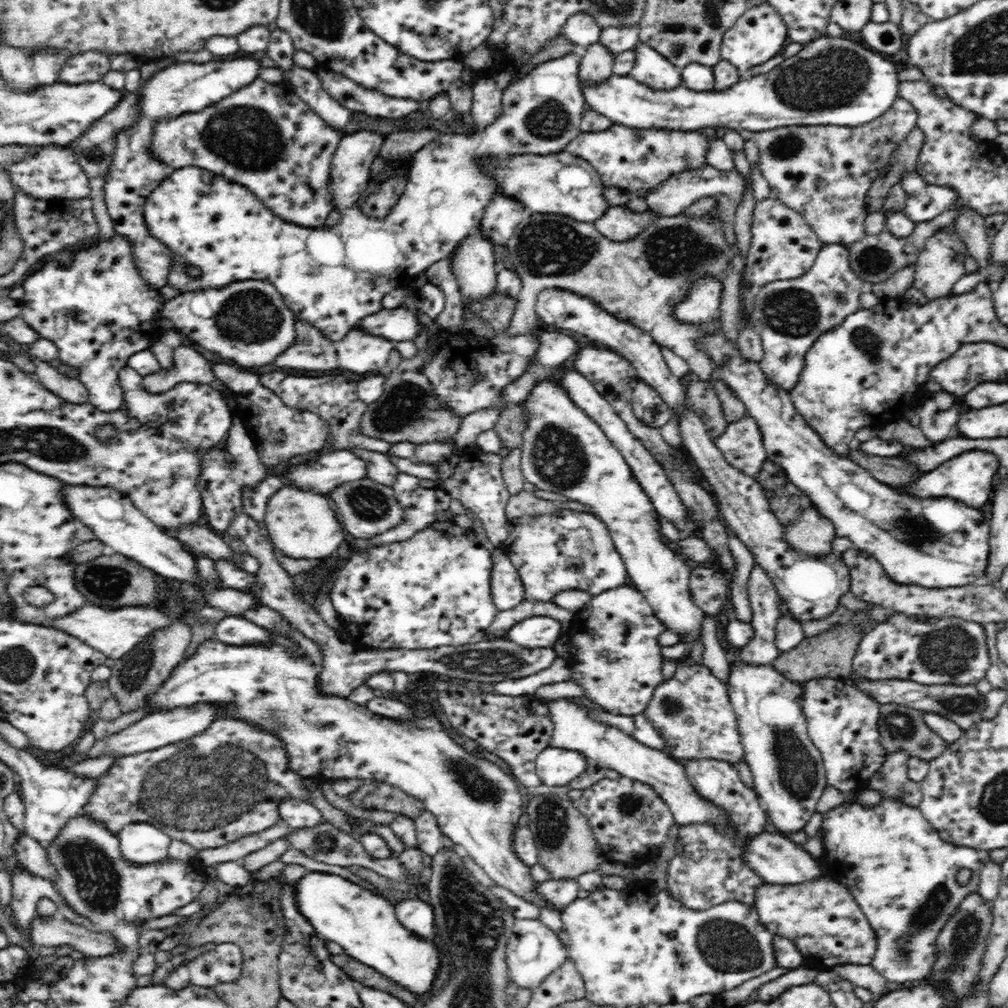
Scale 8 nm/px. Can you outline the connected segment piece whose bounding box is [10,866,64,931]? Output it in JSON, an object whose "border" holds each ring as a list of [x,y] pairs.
{"border":[[[22,866],[10,869],[11,905],[14,922],[24,930],[31,930],[31,922],[37,916],[37,904],[41,898],[49,898],[63,909],[64,900],[51,880],[32,874]]]}

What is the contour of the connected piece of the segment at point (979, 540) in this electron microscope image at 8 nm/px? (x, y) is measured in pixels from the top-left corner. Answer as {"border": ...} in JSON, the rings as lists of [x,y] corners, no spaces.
{"border":[[[721,330],[720,333],[716,333],[715,335],[702,337],[699,340],[699,346],[701,346],[703,350],[707,350],[709,356],[714,359],[715,367],[713,368],[713,378],[717,378],[717,380],[725,382],[735,392],[735,395],[747,408],[748,416],[750,416],[758,424],[760,433],[762,433],[764,449],[766,449],[766,453],[768,454],[768,459],[776,463],[776,465],[780,465],[780,467],[786,471],[789,483],[794,484],[794,486],[802,490],[802,493],[806,494],[811,501],[811,506],[814,506],[814,508],[818,510],[818,515],[822,515],[826,521],[830,521],[830,525],[834,525],[834,533],[836,533],[836,536],[850,539],[854,548],[869,553],[884,568],[886,574],[888,574],[888,576],[890,576],[890,578],[898,584],[918,585],[924,588],[939,589],[983,583],[985,576],[988,575],[988,568],[990,568],[990,523],[986,520],[986,516],[984,516],[981,509],[964,505],[962,502],[953,500],[952,498],[933,497],[918,499],[910,497],[909,495],[890,487],[888,484],[875,480],[872,475],[850,458],[841,458],[838,454],[831,452],[830,448],[827,448],[826,444],[822,441],[822,438],[820,438],[818,434],[814,433],[810,424],[803,417],[798,415],[789,392],[780,389],[780,387],[776,387],[774,383],[770,383],[768,377],[766,377],[766,375],[764,375],[764,373],[760,370],[760,367],[758,367],[758,363],[746,361],[746,359],[740,355],[737,343],[730,343],[730,341],[722,335]]]}

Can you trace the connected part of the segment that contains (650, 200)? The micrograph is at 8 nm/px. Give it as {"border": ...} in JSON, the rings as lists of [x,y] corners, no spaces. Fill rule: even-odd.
{"border":[[[706,165],[703,169],[700,168],[695,171],[692,169],[668,179],[663,185],[654,189],[645,200],[649,206],[648,210],[654,211],[660,218],[677,216],[697,200],[706,197],[717,197],[720,194],[726,195],[735,203],[739,202],[742,194],[744,194],[744,178],[736,169],[722,172],[712,165]]]}

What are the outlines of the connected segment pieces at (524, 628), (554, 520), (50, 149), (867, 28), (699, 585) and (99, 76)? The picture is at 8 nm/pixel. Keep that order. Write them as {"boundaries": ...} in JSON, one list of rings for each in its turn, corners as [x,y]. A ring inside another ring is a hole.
{"boundaries":[[[[531,616],[507,630],[508,639],[524,648],[553,648],[566,630],[561,622],[549,616]]],[[[562,509],[549,515],[523,516],[522,518],[511,519],[508,526],[507,541],[500,543],[497,548],[503,551],[517,568],[524,585],[526,601],[550,601],[554,592],[570,589],[586,591],[592,598],[605,590],[628,584],[624,559],[618,553],[606,525],[593,513]]],[[[50,145],[37,147],[37,153],[33,157],[24,159],[18,164],[8,165],[5,169],[11,176],[11,181],[15,184],[16,189],[29,192],[34,198],[42,200],[66,198],[77,201],[88,198],[90,194],[89,178],[81,169],[69,146],[56,147],[56,145]]],[[[869,21],[861,30],[863,40],[878,53],[888,56],[904,48],[906,36],[900,27],[891,21],[884,23]]],[[[696,567],[691,570],[689,589],[694,602],[706,615],[719,617],[727,603],[730,583],[727,576],[717,567]]],[[[90,51],[70,57],[60,69],[58,84],[88,84],[102,82],[110,70],[111,57],[100,51]]]]}

